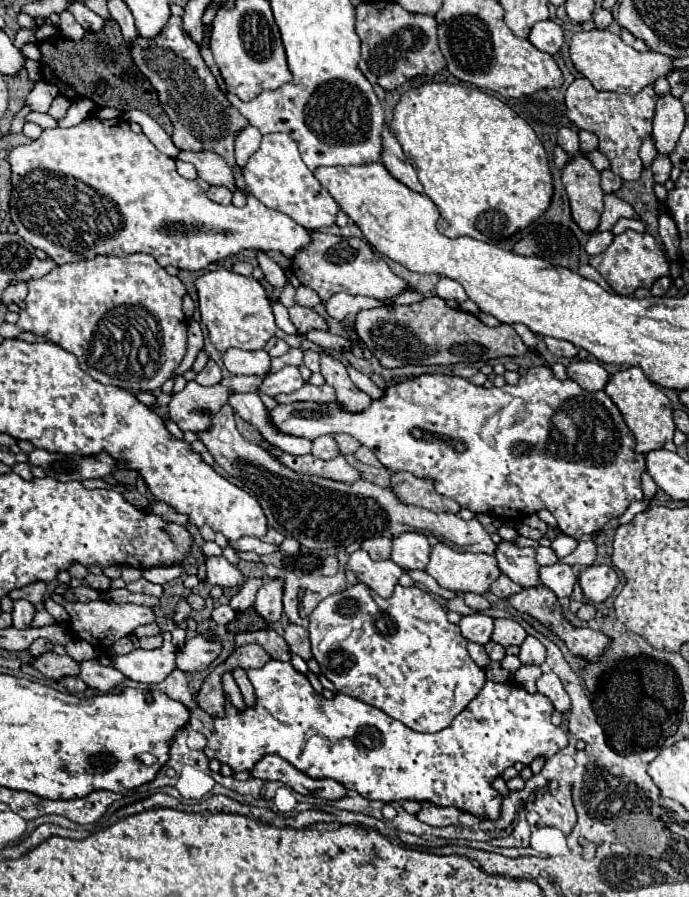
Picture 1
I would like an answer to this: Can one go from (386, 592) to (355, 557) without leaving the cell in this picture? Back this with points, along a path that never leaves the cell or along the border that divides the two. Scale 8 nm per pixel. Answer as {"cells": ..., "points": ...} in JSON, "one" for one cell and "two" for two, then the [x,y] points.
{"cells":"one","points":[[368,565]]}

